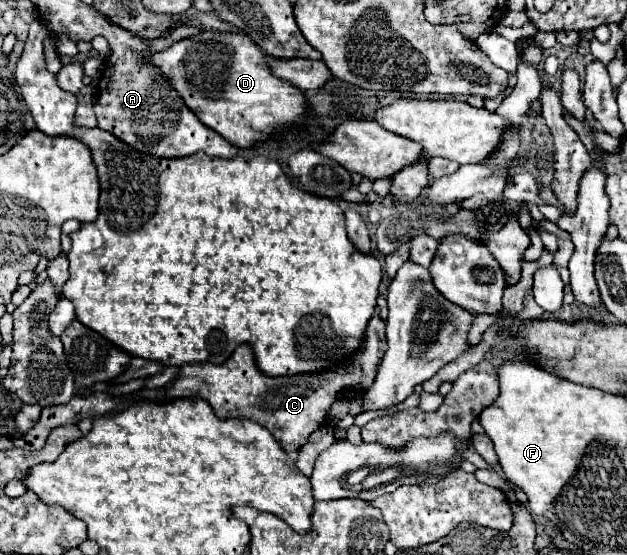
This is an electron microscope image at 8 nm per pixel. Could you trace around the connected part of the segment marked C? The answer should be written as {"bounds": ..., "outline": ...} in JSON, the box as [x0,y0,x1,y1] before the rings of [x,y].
{"bounds":[166,316,386,452],"outline":[[[374,316],[368,324],[366,330],[366,340],[362,344],[364,348],[360,352],[356,352],[356,356],[350,356],[346,362],[340,362],[338,368],[334,370],[326,370],[324,374],[300,374],[300,376],[280,376],[280,378],[270,378],[258,372],[256,362],[252,358],[252,348],[248,344],[242,344],[236,348],[236,352],[228,358],[228,362],[216,366],[216,364],[186,364],[180,368],[178,376],[166,384],[166,400],[176,400],[176,398],[190,398],[192,394],[200,396],[202,400],[206,400],[212,410],[216,412],[216,416],[220,418],[248,418],[260,426],[264,426],[268,432],[272,432],[272,436],[280,442],[280,446],[286,452],[298,452],[310,438],[310,434],[314,430],[318,430],[318,426],[322,426],[324,422],[328,422],[326,410],[328,406],[340,398],[340,394],[346,388],[360,388],[366,390],[370,388],[370,384],[376,378],[376,368],[386,352],[386,324]]]}

